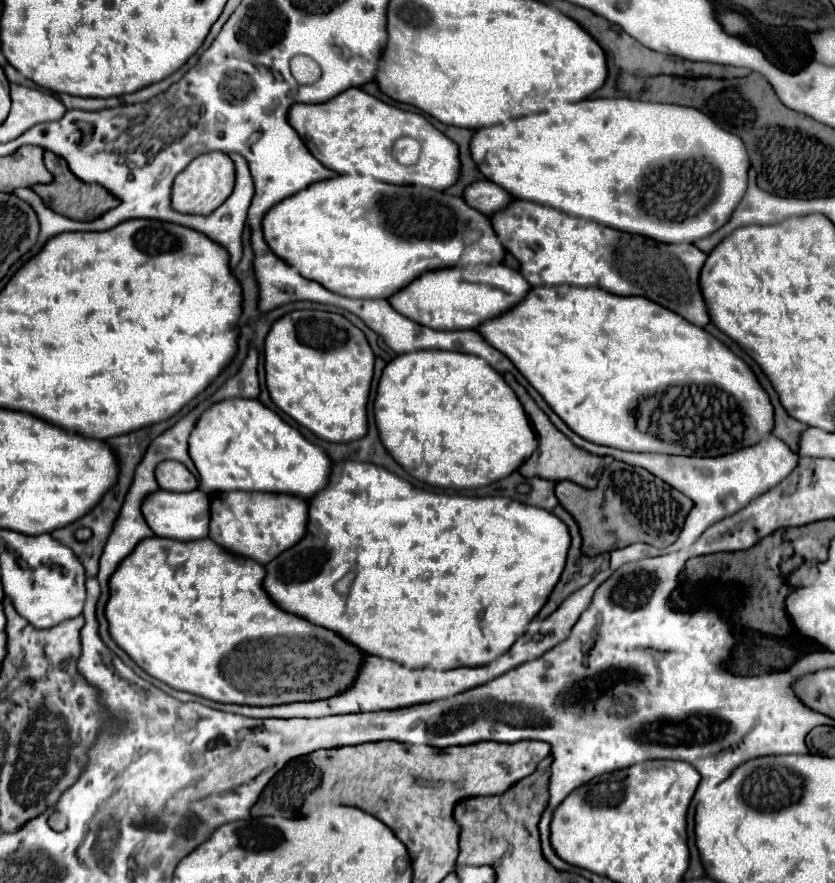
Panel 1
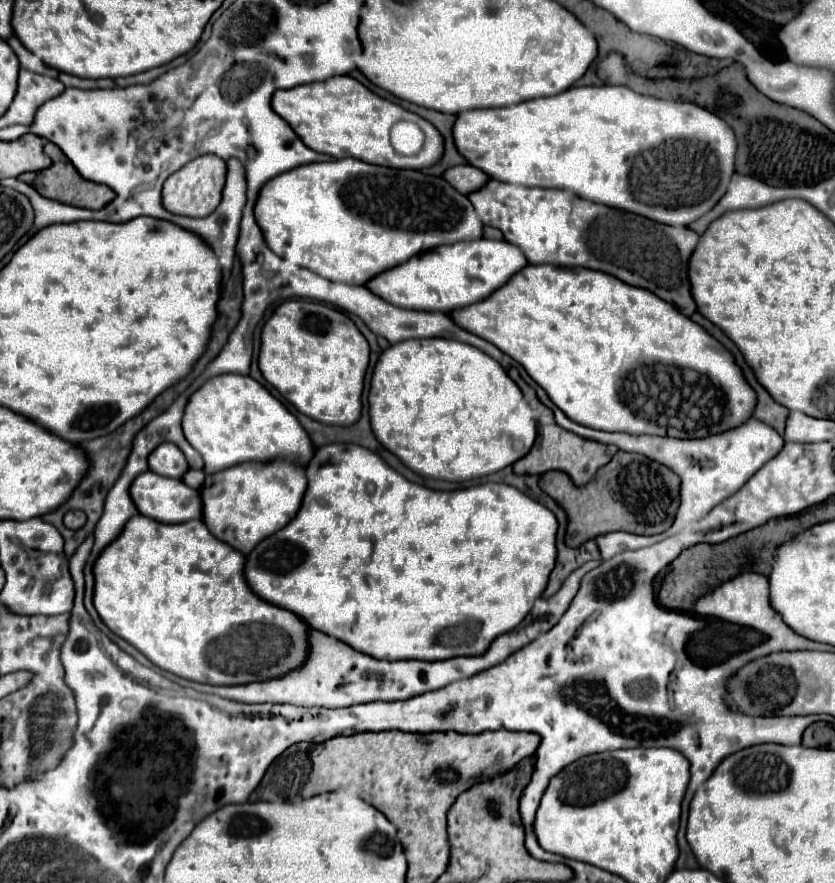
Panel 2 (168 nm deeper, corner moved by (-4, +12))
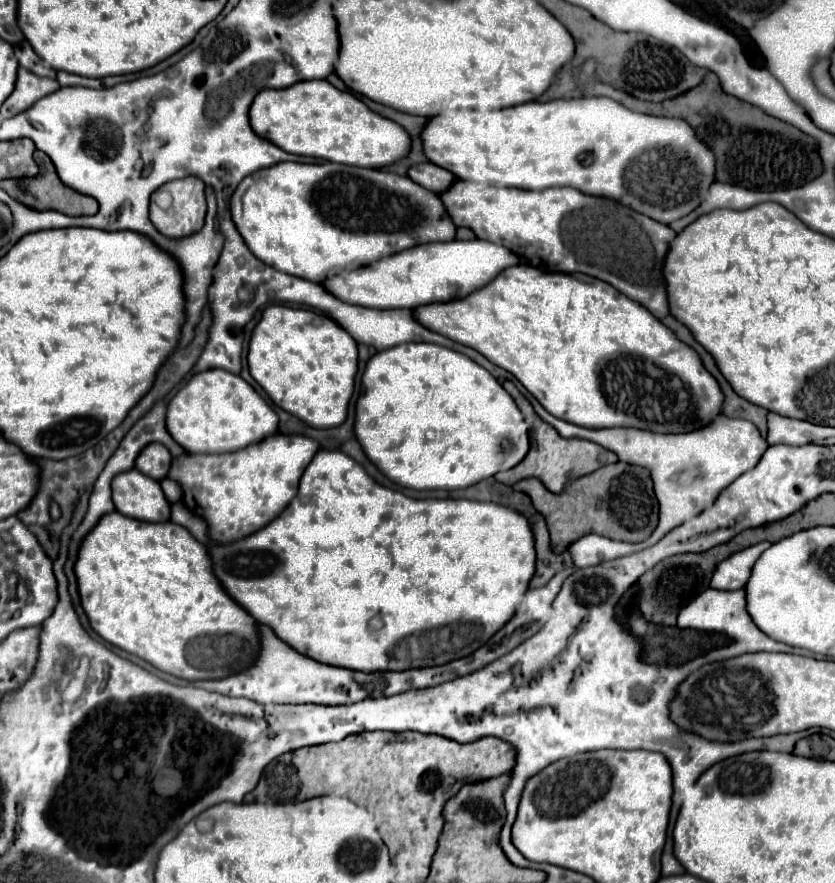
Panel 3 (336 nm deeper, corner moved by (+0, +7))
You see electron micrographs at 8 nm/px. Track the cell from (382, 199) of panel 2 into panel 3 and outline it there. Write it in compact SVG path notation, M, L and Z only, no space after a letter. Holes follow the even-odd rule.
M334 161L332 163L278 163L276 167L266 167L256 171L256 175L248 175L244 177L244 181L236 187L236 191L230 197L230 211L232 211L232 221L236 223L236 229L240 231L244 243L248 243L248 249L252 251L252 255L256 255L258 259L262 259L262 263L268 263L270 267L276 267L282 273L290 273L296 275L300 279L308 279L308 281L316 281L322 283L328 275L336 275L344 269L354 269L354 267L362 267L368 265L372 261L378 261L382 257L388 257L392 253L410 249L414 245L420 243L430 243L430 241L452 241L456 227L452 225L450 217L446 215L446 209L442 205L442 201L438 199L436 193L412 183L408 177L400 177L396 173L386 173L386 171L376 171L376 169L362 169L362 167L350 167L350 165L338 165Z

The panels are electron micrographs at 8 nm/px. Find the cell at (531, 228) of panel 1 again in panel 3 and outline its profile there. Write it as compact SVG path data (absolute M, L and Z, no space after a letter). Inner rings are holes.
M456 179L440 193L440 201L456 227L470 227L478 239L508 247L518 257L526 257L532 267L596 277L646 307L656 319L668 315L662 265L668 241L676 237L668 225L614 199L586 195L574 187L526 191Z

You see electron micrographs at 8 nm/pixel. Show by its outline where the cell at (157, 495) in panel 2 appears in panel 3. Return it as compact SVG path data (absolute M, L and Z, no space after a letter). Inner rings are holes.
M136 469L114 475L112 501L118 513L132 519L152 523L170 519L170 505L160 489L160 483Z

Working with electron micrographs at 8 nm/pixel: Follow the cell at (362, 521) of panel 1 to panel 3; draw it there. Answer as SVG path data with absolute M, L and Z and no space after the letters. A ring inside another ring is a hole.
M320 449L300 479L298 495L288 503L288 507L276 519L272 519L268 525L264 525L262 529L254 531L248 537L242 537L226 545L214 545L210 541L208 525L204 523L204 519L190 513L184 507L184 503L172 505L170 521L186 527L200 543L206 545L206 549L210 551L216 579L220 581L224 591L238 605L242 605L244 611L248 611L256 619L258 625L268 625L280 639L284 639L284 643L296 647L296 651L308 655L310 659L328 663L332 667L344 667L344 669L354 669L354 671L364 671L364 673L434 667L434 665L444 665L454 659L472 655L478 647L482 647L494 635L496 629L500 629L516 613L520 597L528 589L528 581L532 579L536 571L534 537L530 531L530 523L524 515L504 505L480 503L480 501L468 501L468 499L426 499L426 501L410 499L398 491L392 491L392 489L386 489L374 483L374 479L368 477L366 471L342 451Z

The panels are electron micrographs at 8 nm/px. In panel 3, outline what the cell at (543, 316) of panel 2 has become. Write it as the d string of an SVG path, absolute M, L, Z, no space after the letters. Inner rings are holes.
M516 265L516 267L510 267L508 271L500 271L500 275L496 275L494 283L488 283L488 287L480 287L480 291L474 291L472 295L468 295L468 299L456 299L456 303L430 303L428 307L416 307L416 311L412 311L412 315L416 315L416 321L424 323L424 327L432 327L436 333L440 333L456 343L476 349L490 363L512 373L540 401L540 405L548 413L552 413L554 417L564 419L568 423L580 425L580 427L590 427L590 429L638 427L638 429L648 429L648 431L658 431L658 433L686 433L686 431L708 425L714 419L714 415L720 413L720 407L722 407L722 391L720 391L718 383L704 369L700 357L696 355L696 351L692 347L678 341L676 335L666 325L662 325L658 319L654 319L652 313L648 313L644 307L640 307L640 303L632 303L632 299L620 295L612 285L608 285L600 279L592 279L588 275L542 273L540 269L530 267L530 265Z

